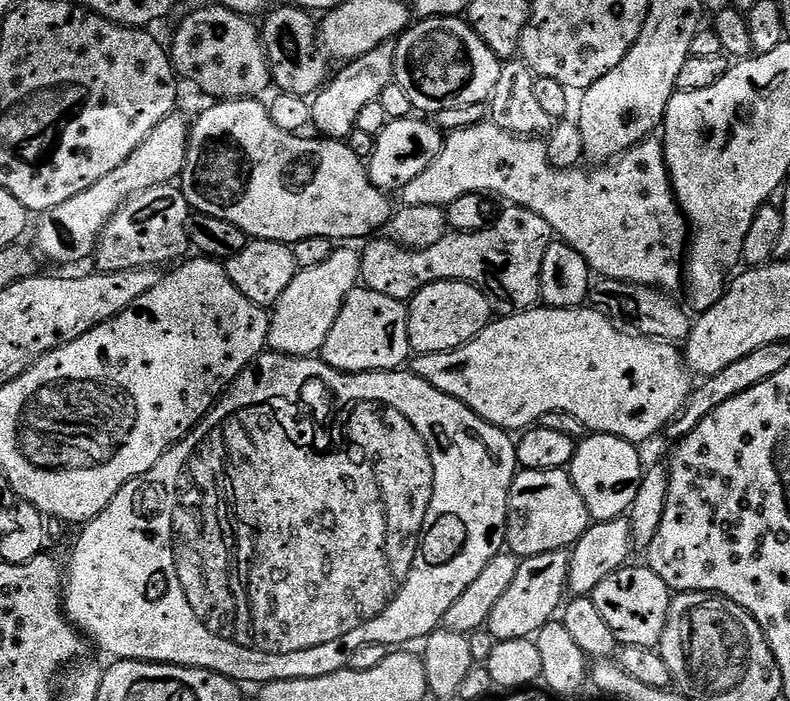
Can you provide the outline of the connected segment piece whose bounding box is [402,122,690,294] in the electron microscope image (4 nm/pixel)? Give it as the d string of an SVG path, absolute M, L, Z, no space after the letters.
M485 122L447 133L438 158L434 158L434 162L430 162L430 166L426 166L426 170L422 170L422 174L418 174L418 178L414 178L414 182L402 190L403 203L407 206L444 208L454 202L454 198L462 198L462 194L479 192L501 201L508 200L504 202L546 218L553 233L563 243L578 250L597 277L675 293L675 288L682 284L690 229L672 190L663 143L659 139L649 138L635 144L615 160L593 167L593 172L583 172L582 169L580 166L556 168L550 162L548 146L543 139L515 136L497 124Z

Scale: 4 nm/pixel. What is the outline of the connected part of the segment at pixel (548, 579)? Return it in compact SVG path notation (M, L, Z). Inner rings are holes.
M550 550L546 554L534 554L520 560L518 574L510 582L510 590L498 598L486 625L490 634L501 640L526 640L535 637L561 611L566 600L568 571L571 555L565 550Z

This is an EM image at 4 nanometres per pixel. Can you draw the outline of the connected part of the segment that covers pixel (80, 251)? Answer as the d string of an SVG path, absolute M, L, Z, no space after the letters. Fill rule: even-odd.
M175 112L163 119L154 130L102 182L94 182L90 190L82 190L82 194L74 194L74 198L66 198L62 206L54 206L49 212L43 213L40 220L35 221L36 244L34 248L41 257L44 256L52 264L80 264L84 259L91 257L96 250L96 243L100 241L100 235L110 218L132 197L150 190L154 186L171 184L184 171L186 154L188 153L189 121Z

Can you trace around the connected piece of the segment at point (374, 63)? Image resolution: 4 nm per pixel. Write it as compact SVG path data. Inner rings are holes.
M396 40L382 42L370 54L347 61L340 73L333 75L328 83L316 93L311 101L313 129L317 128L321 137L329 140L344 140L356 129L358 114L363 107L370 106L380 98L382 90L394 82L396 75Z

